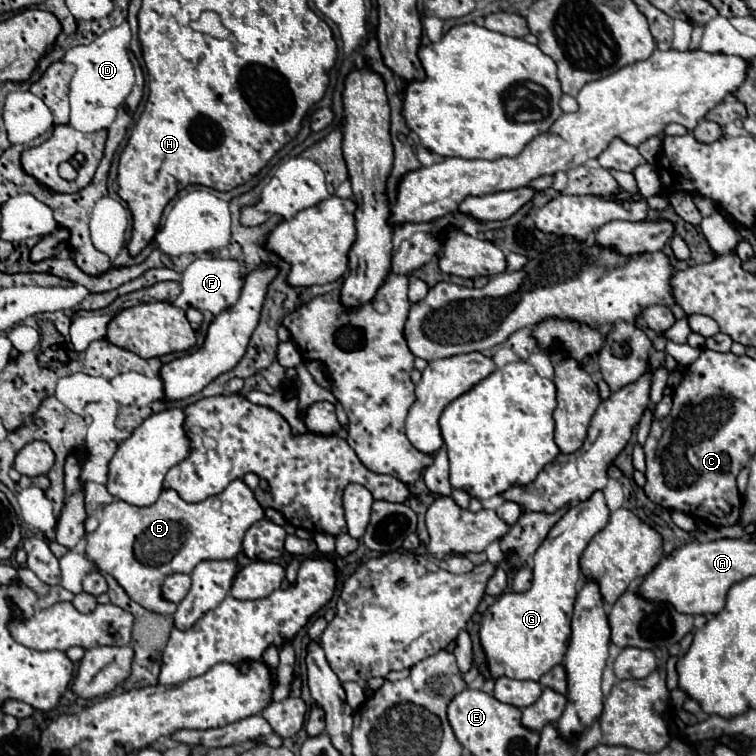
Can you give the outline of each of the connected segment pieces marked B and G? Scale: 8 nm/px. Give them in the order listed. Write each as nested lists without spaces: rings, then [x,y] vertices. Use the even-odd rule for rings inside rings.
[[[242,480],[230,482],[230,486],[224,492],[196,504],[184,502],[176,490],[162,490],[160,498],[152,506],[142,506],[142,508],[126,504],[124,500],[114,500],[112,504],[104,506],[100,526],[92,534],[86,534],[86,556],[102,572],[114,576],[116,582],[124,588],[124,592],[140,606],[158,614],[174,614],[176,604],[162,598],[162,582],[176,572],[190,574],[194,566],[202,560],[236,558],[236,554],[242,550],[242,538],[246,530],[262,518],[264,518],[262,506],[256,502],[254,492]]]
[[[596,490],[584,502],[572,504],[534,552],[532,588],[522,594],[504,592],[488,608],[480,624],[480,640],[492,678],[508,676],[514,680],[538,680],[552,670],[552,666],[562,662],[570,640],[576,582],[580,580],[580,554],[592,536],[608,524],[608,518],[610,510],[602,490]]]

